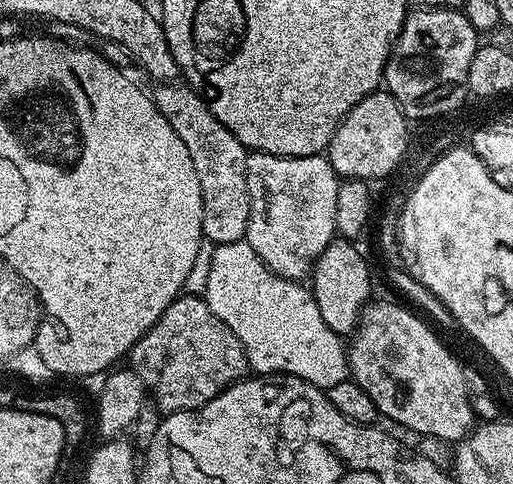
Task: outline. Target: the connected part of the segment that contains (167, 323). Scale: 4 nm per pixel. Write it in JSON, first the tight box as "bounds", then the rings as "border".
{"bounds":[129,294,248,413],"border":[[[180,294],[178,299],[173,300],[169,309],[147,330],[135,346],[129,352],[129,367],[139,375],[144,387],[149,392],[150,398],[154,399],[159,410],[164,413],[172,411],[195,411],[201,405],[205,405],[213,397],[217,397],[226,387],[231,387],[248,374],[247,358],[241,341],[209,309],[206,298],[195,295]]]}

